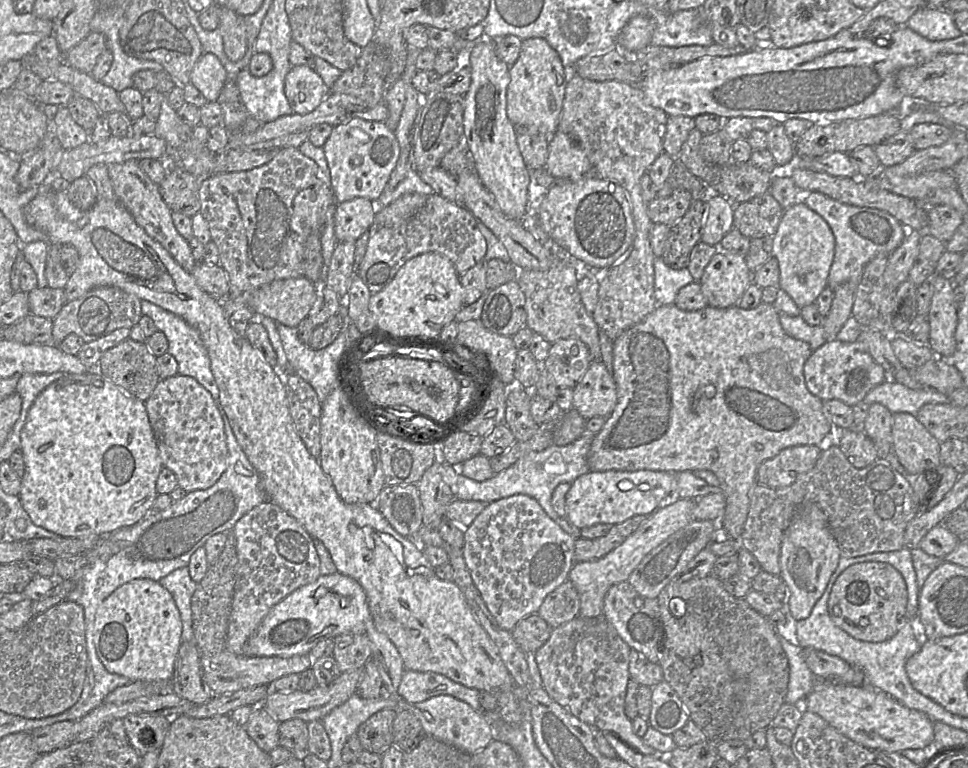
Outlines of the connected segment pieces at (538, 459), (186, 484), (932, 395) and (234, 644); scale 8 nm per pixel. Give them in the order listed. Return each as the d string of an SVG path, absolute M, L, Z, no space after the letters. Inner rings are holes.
M585 433L566 446L551 445L540 452L529 452L519 458L507 469L496 473L488 480L478 482L460 473L460 466L448 463L441 465L442 480L450 487L454 497L463 501L482 501L490 503L515 494L528 495L538 501L546 514L573 538L581 537L581 531L567 519L558 515L552 506L552 494L562 482L572 483L579 476L590 471L587 457L594 435Z
M176 374L160 379L144 403L162 464L175 474L178 486L186 493L213 486L226 470L228 452L223 420L211 394L194 378Z
M887 379L871 389L863 401L868 405L882 404L892 414L905 412L916 416L923 405L929 403L946 404L949 403L949 398L929 387L911 389L892 379Z
M265 501L244 514L231 532L236 538L237 574L225 650L243 655L249 638L282 599L321 575L313 537L288 512Z

